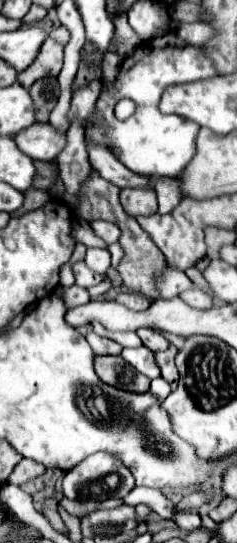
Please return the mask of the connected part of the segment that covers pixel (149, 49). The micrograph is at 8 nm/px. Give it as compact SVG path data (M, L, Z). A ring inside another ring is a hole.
M175 32L151 38L149 42L143 42L133 56L123 60L117 80L101 90L95 112L87 118L85 136L91 144L105 148L111 146L115 158L135 174L177 178L183 172L185 164L189 164L189 160L195 156L195 138L199 124L181 116L161 114L157 110L157 102L163 88L171 82L193 82L211 76L217 76L217 72L199 46L185 42ZM121 98L131 98L133 102L137 102L137 112L123 122L113 114L113 108Z

